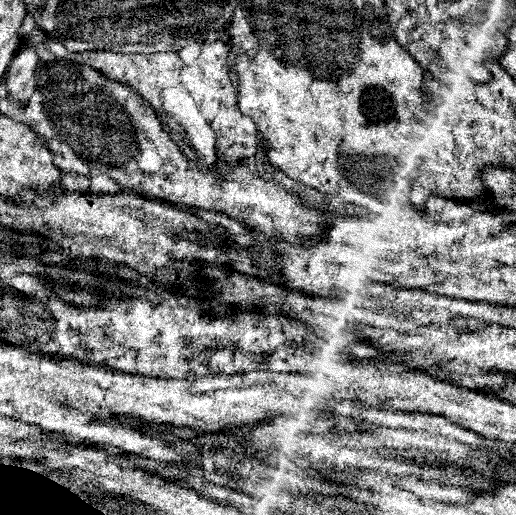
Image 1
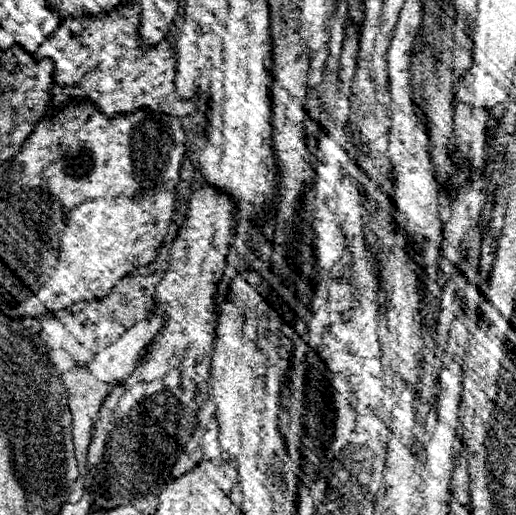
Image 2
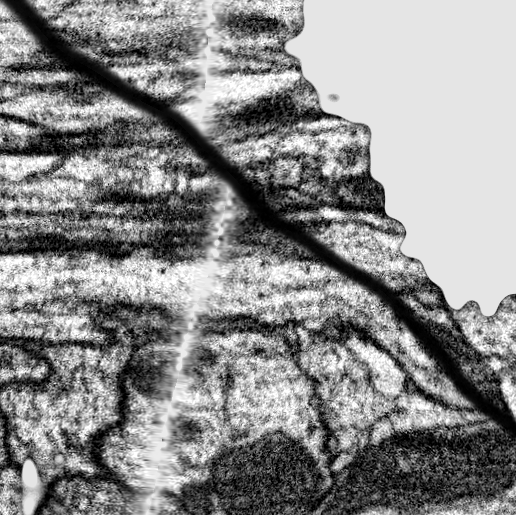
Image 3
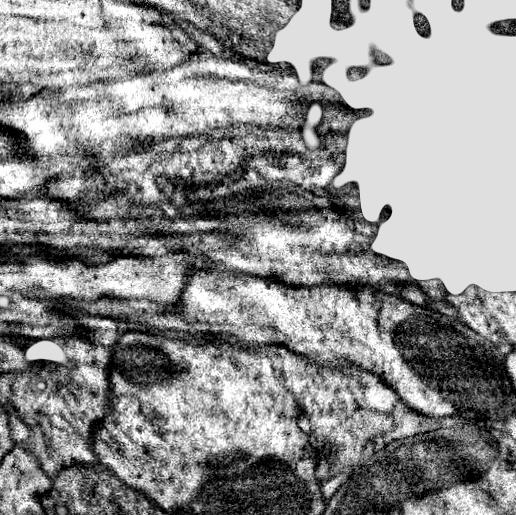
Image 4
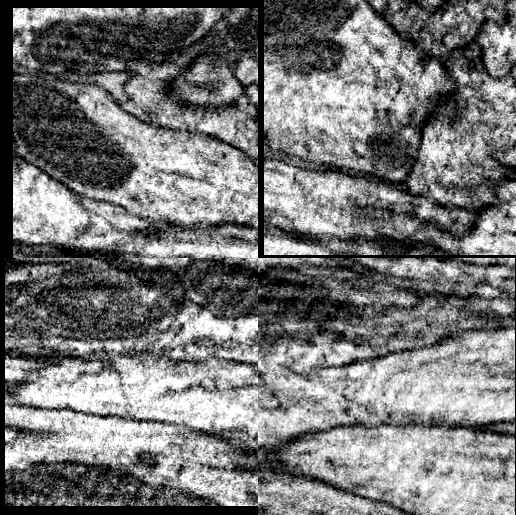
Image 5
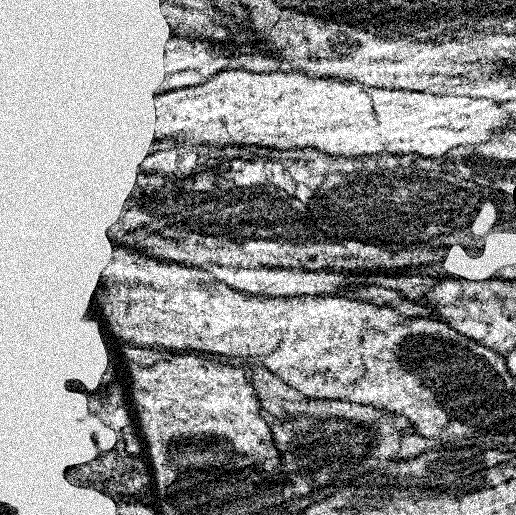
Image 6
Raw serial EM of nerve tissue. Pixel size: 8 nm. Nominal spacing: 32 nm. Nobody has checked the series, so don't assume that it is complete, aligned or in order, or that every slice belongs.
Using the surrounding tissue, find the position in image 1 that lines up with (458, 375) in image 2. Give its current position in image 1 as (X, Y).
(105, 442)

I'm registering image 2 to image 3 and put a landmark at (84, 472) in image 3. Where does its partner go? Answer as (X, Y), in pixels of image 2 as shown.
(58, 85)

